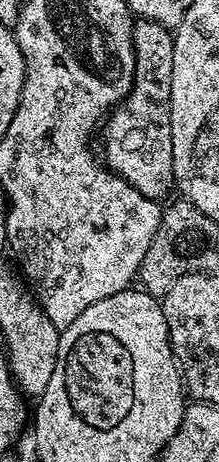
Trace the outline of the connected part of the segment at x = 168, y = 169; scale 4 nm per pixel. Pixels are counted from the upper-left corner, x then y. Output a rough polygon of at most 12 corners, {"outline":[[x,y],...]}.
{"outline":[[132,28],[136,82],[102,127],[108,170],[148,199],[176,187],[173,32]]}

